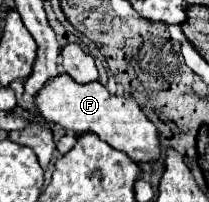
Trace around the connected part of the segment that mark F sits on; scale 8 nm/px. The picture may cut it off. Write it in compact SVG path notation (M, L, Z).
M67 74L57 76L37 94L37 106L47 122L59 124L75 134L95 132L109 146L125 152L133 162L155 162L161 156L161 140L155 124L143 114L135 100L113 96L101 82L77 84Z

